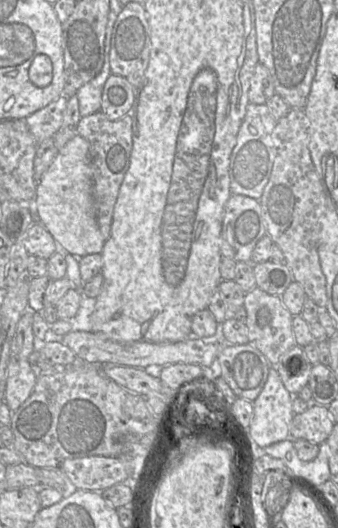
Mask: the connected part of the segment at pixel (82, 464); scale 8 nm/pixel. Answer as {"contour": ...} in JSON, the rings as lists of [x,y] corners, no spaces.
{"contour":[[[88,456],[64,460],[60,468],[78,490],[104,491],[128,478],[118,457]]]}

